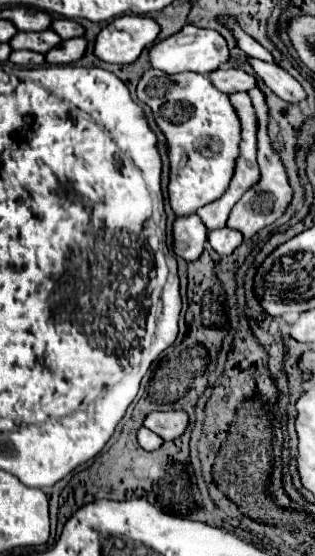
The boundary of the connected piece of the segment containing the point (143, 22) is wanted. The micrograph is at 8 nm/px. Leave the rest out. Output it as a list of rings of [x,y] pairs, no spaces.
[[[120,16],[114,18],[96,40],[96,56],[104,62],[130,64],[144,48],[152,46],[160,34],[156,20],[146,16]]]

